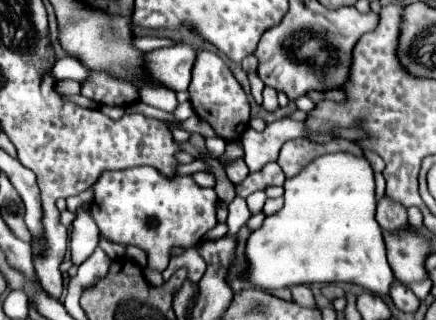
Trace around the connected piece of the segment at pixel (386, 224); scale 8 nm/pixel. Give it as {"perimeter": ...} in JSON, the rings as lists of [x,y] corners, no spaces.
{"perimeter":[[[383,198],[377,204],[377,222],[383,230],[395,232],[395,230],[403,230],[409,228],[409,220],[407,220],[407,210],[401,208],[399,204]]]}

